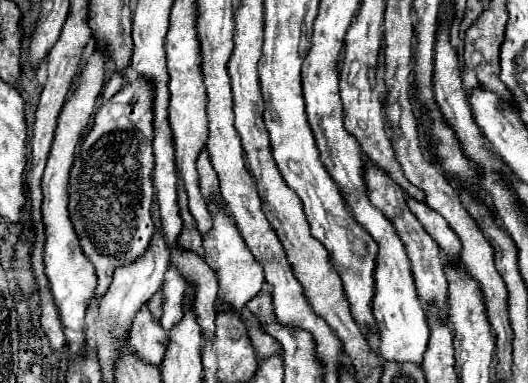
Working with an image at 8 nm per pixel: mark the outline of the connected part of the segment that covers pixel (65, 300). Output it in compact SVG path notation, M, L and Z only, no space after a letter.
M95 50L87 66L79 72L77 88L75 92L67 98L61 114L59 114L59 124L55 130L55 140L49 152L47 168L43 174L43 224L45 224L45 274L49 278L49 286L55 298L55 306L59 310L61 324L69 330L85 332L87 322L85 314L91 304L95 304L95 288L97 288L97 276L93 264L85 258L85 254L79 248L79 240L73 232L73 224L69 220L67 212L67 180L69 180L69 170L73 164L73 154L79 136L85 132L85 126L89 122L89 116L95 106L95 98L99 96L103 88L103 78L105 78L105 54L101 50Z

